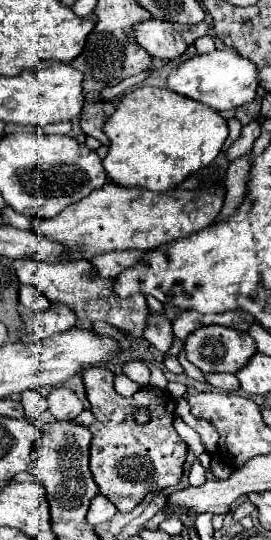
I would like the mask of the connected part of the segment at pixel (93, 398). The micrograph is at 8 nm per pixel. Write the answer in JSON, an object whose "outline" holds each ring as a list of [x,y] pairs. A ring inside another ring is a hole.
{"outline":[[[87,368],[83,382],[95,414],[95,422],[89,426],[93,434],[89,464],[99,494],[107,496],[121,512],[131,512],[149,492],[179,484],[187,446],[173,428],[175,398],[155,386],[141,388],[135,398],[123,398],[115,392],[115,374],[107,368]],[[139,406],[151,410],[151,422],[145,426],[133,422],[133,410]]]}

